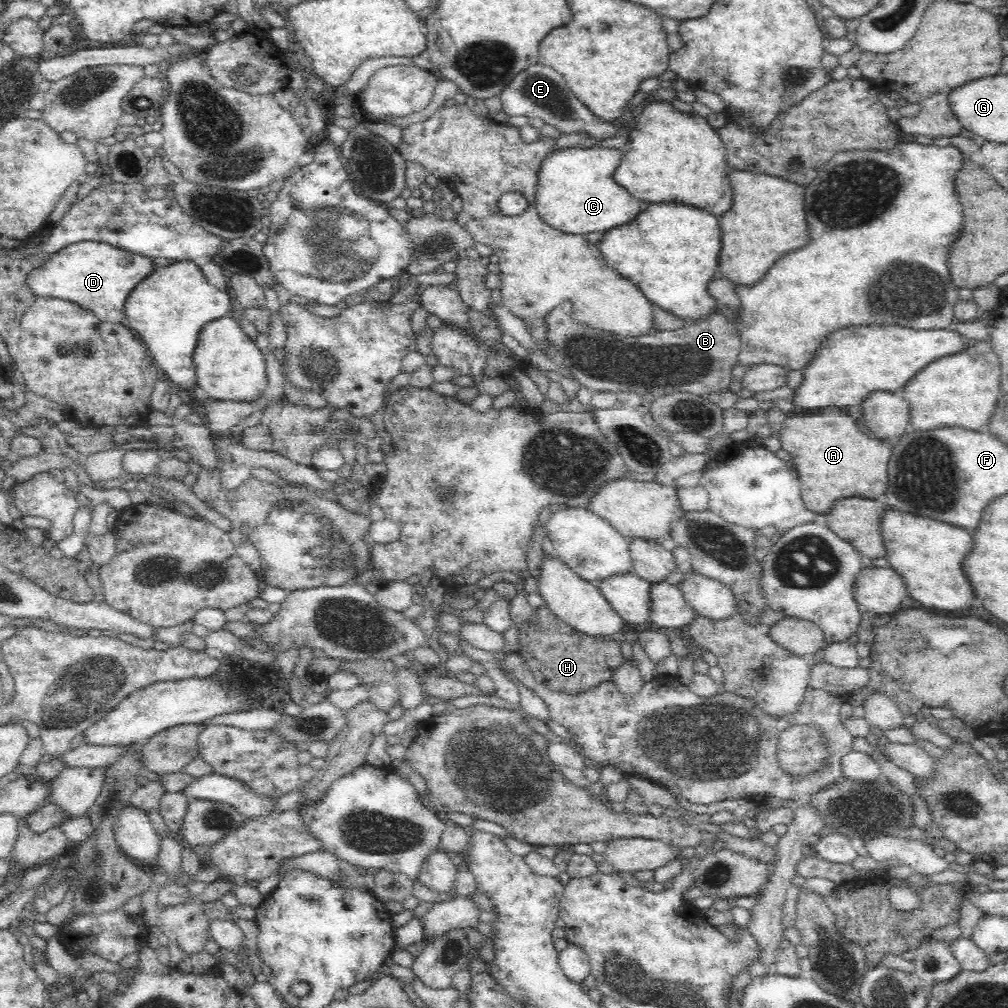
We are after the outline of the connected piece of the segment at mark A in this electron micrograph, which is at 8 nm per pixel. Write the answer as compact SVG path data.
M830 406L804 414L790 415L779 432L781 449L791 456L800 480L800 494L806 508L822 519L836 500L850 497L884 499L888 490L887 464L891 446L860 431L846 410Z

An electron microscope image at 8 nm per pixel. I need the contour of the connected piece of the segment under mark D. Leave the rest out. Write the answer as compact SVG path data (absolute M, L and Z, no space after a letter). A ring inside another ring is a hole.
M87 241L69 245L54 256L53 260L49 261L42 269L38 271L34 269L27 284L34 289L34 293L38 297L58 297L69 300L94 312L100 320L125 323L125 304L128 296L132 294L132 290L135 290L156 272L157 267L154 260L146 256L115 248L105 243Z

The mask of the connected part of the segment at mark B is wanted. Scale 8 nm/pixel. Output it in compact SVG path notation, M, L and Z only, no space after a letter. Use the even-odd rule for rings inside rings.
M564 301L548 314L546 321L549 325L549 340L555 344L555 352L559 353L560 361L566 364L581 386L587 387L587 384L583 384L582 372L592 378L590 382L600 382L600 386L602 382L614 384L614 380L620 376L620 382L626 386L642 384L646 390L650 390L650 394L654 394L654 398L662 396L664 380L670 380L676 390L696 397L708 397L708 394L714 392L723 393L732 384L732 369L738 362L741 335L737 326L720 313L704 316L682 329L622 338L580 327L572 319L571 308L571 303ZM624 366L628 374L624 374ZM640 372L644 378L640 378Z

